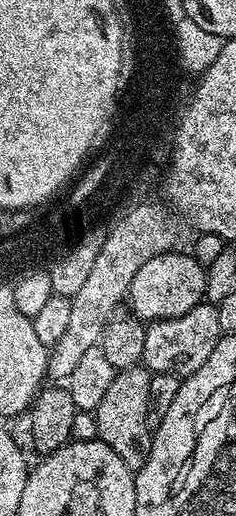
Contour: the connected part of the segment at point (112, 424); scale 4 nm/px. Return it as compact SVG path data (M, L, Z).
M141 364L115 372L108 391L104 391L104 399L100 399L96 410L98 419L98 437L131 471L136 471L146 461L146 454L150 448L152 430L146 426L146 416L150 410L148 387L151 374Z

